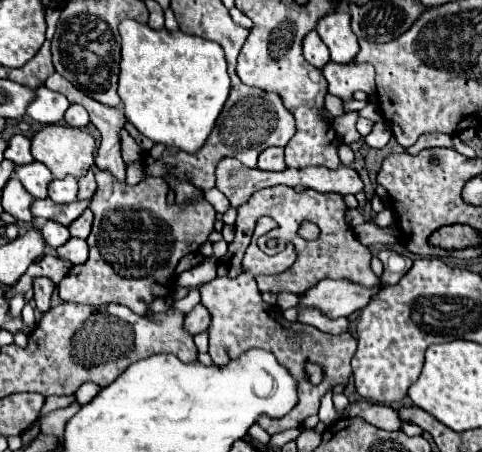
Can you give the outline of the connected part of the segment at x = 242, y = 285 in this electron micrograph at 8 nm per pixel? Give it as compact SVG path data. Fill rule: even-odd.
M261 217L255 225L251 243L245 251L243 257L243 271L237 279L229 279L229 277L215 277L213 281L205 283L199 287L201 291L201 303L207 307L207 311L211 313L211 325L209 325L209 355L213 359L213 363L217 367L225 367L231 363L231 359L239 359L245 351L249 349L263 349L275 355L275 359L289 369L289 373L297 379L297 395L299 395L299 403L283 417L279 419L271 419L267 415L259 417L259 425L269 433L281 433L293 427L301 427L303 421L309 415L315 415L319 411L319 401L321 397L333 389L335 385L347 385L349 375L351 375L351 357L357 349L357 339L351 333L341 333L341 335L331 335L331 333L323 333L317 327L305 325L301 331L295 331L291 327L285 327L279 323L279 319L275 319L269 311L269 307L263 303L261 293L257 289L257 281L255 277L259 275L277 275L287 271L295 259L295 247L291 243L287 243L285 251L269 257L265 255L259 245L257 239L261 235L265 235L267 231L275 229L277 223L271 217ZM307 363L315 363L323 369L323 379L319 385L313 385L305 373L305 365Z

